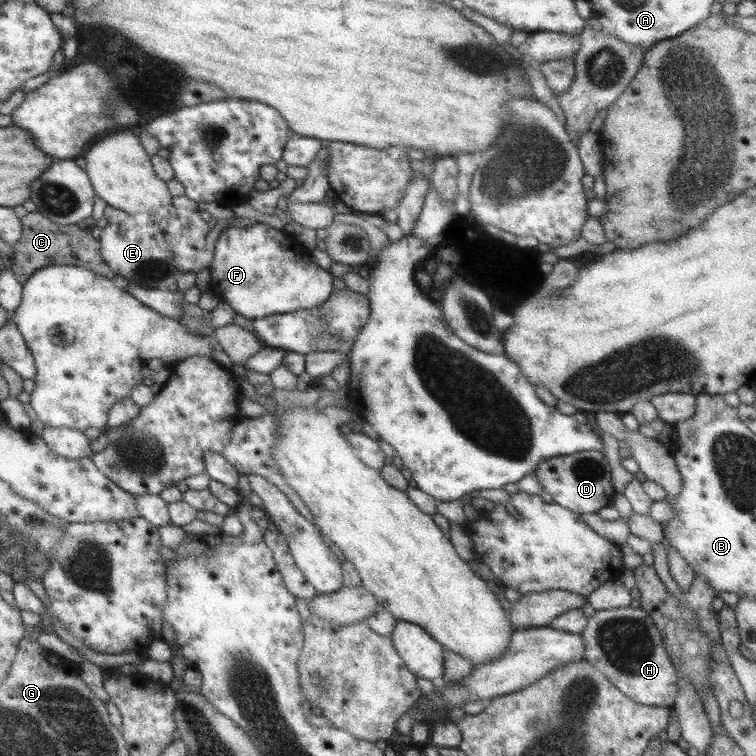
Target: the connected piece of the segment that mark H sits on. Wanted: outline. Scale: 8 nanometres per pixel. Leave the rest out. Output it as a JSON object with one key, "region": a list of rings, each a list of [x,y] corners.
{"region":[[[621,607],[596,610],[580,632],[585,651],[583,660],[594,666],[627,698],[640,705],[671,707],[677,693],[677,675],[662,644],[662,636],[653,620],[641,608]]]}

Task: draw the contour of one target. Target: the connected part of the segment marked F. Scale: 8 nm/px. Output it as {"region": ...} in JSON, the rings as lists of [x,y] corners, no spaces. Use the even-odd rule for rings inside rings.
{"region":[[[260,222],[252,226],[223,228],[215,239],[208,270],[213,295],[229,304],[237,314],[251,320],[317,308],[334,290],[332,274],[311,260],[310,250],[296,243],[287,232]]]}

